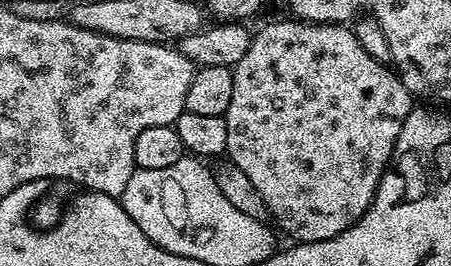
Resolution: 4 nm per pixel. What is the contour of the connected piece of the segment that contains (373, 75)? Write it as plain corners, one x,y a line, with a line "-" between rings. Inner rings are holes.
288,18
277,20
274,24
265,24
261,29
253,32
253,41
247,48
247,54
239,58
233,68
233,89
231,90
231,106
225,111
227,122
227,146
225,147
228,159
233,161
247,178
251,178
251,186
259,190
263,202
269,208
269,215
281,223
285,232
290,232
294,241
302,244
319,242
327,238
335,238
343,230
347,230
357,219
369,209
373,203
373,196
381,181
381,175
390,167
393,158
393,147
399,138
399,130
407,118
407,114
414,107
414,97
406,90
405,83
400,75
390,65
381,64
363,50
356,31
352,27
344,28
344,23
311,24

